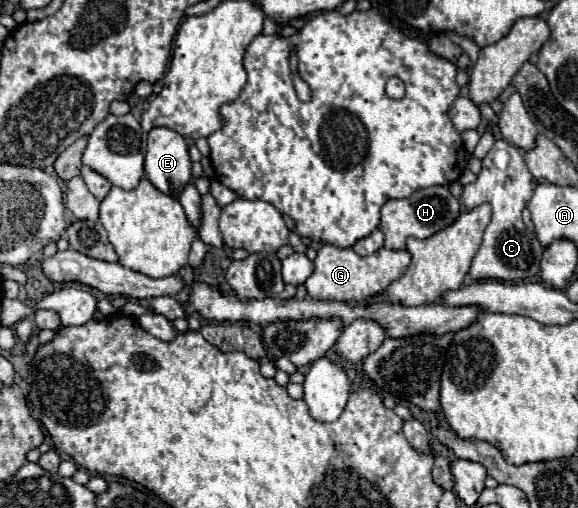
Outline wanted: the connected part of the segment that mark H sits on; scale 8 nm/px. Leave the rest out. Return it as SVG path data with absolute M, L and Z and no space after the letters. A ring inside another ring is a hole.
M427 187L421 191L415 191L411 197L405 199L389 199L381 209L381 231L385 233L385 247L387 249L405 249L407 237L427 239L429 235L435 235L453 219L457 219L461 209L461 201L449 193L447 187Z

